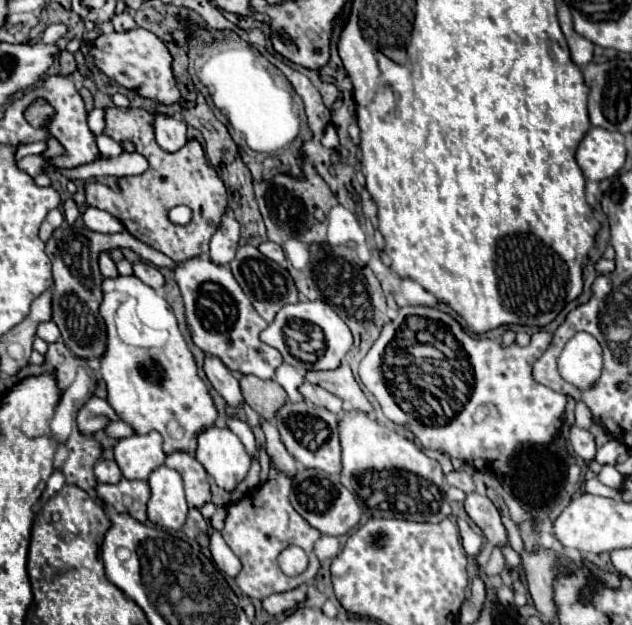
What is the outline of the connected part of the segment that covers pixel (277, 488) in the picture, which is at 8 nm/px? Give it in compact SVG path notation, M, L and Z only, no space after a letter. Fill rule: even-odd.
M271 464L269 476L265 482L255 486L239 502L227 506L227 518L225 518L225 526L223 526L221 534L223 534L223 540L227 542L227 546L237 554L237 558L243 564L235 582L241 588L241 592L249 598L263 600L269 594L287 592L297 586L303 586L315 578L315 574L321 566L319 558L313 552L313 546L321 538L321 532L317 528L311 528L311 524L307 524L307 520L303 520L303 516L299 516L299 512L295 512L295 508L289 502L289 490L291 490L291 478L285 472L281 472L277 466ZM287 546L299 546L309 556L307 570L295 578L283 574L283 570L279 568L279 562L277 562L279 554Z

